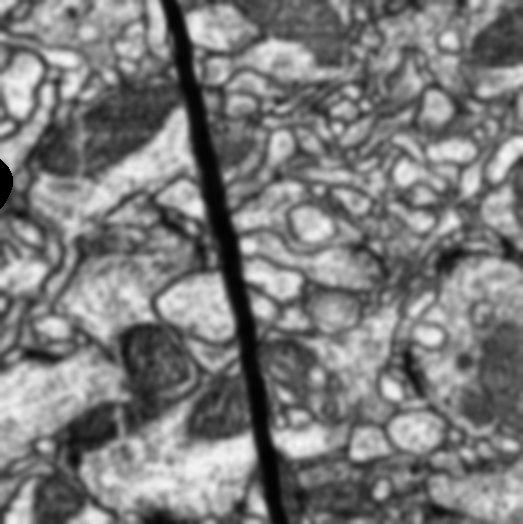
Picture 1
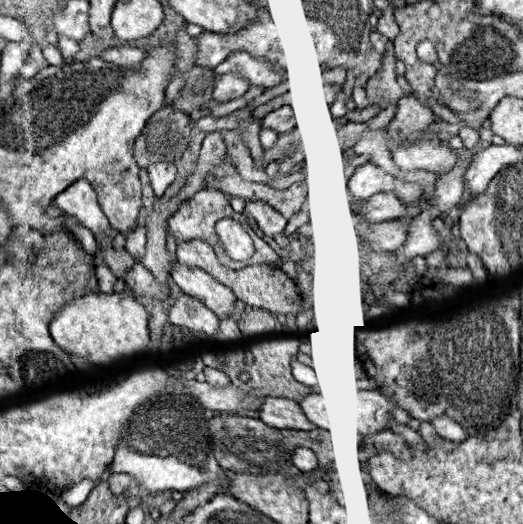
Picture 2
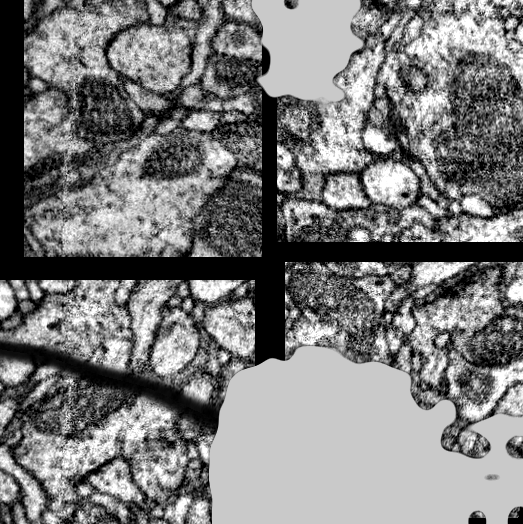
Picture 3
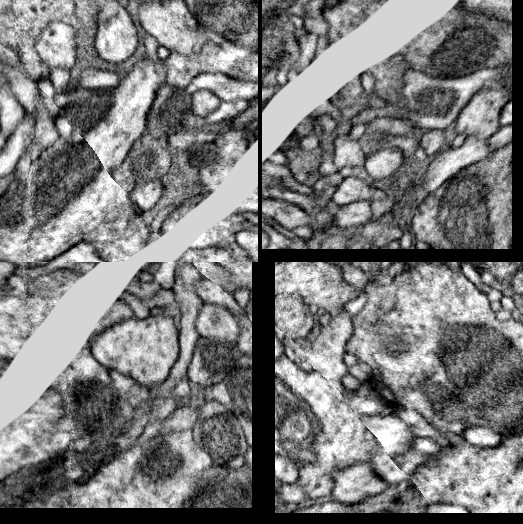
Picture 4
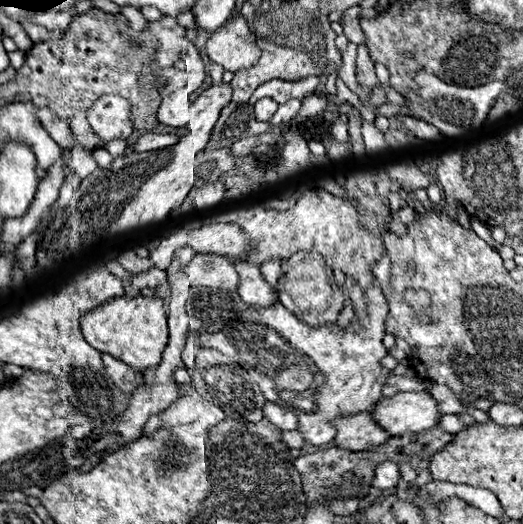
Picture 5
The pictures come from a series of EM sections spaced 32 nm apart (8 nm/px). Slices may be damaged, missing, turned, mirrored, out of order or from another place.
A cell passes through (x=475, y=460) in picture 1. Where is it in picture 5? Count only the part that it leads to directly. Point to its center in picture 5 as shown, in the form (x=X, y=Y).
(x=450, y=423)

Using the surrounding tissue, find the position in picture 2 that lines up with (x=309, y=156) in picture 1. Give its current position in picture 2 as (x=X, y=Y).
(x=233, y=166)

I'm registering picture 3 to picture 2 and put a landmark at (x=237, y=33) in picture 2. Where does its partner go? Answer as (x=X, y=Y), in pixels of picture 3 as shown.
(x=289, y=333)

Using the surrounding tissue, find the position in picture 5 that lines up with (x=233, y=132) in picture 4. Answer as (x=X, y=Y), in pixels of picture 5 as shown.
(x=292, y=132)

